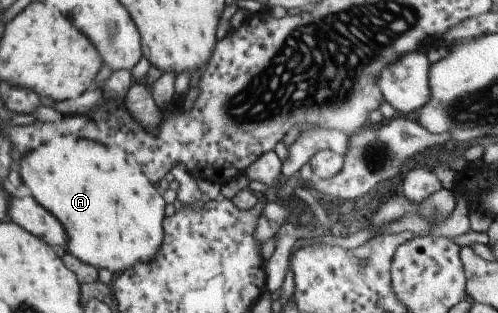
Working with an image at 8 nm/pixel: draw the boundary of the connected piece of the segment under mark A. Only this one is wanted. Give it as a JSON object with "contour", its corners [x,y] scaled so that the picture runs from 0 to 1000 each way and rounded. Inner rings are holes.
{"contour":[[[145,431],[88,450],[88,460],[72,466],[64,486],[40,498],[34,527],[44,530],[38,565],[60,607],[62,629],[129,722],[137,754],[137,805],[193,856],[241,869],[277,837],[297,837],[313,812],[327,764],[331,649],[323,610],[297,581],[277,537],[261,537],[249,530],[249,518],[229,511],[233,505],[221,492],[221,479],[201,454]]]}

